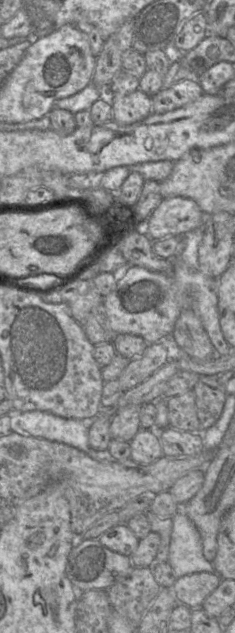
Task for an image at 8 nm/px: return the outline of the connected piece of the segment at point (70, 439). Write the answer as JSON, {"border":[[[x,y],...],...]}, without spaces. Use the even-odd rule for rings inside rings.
{"border":[[[45,411],[21,412],[19,426],[30,436],[73,446],[100,462],[117,461],[108,449],[95,450],[89,445],[89,428],[96,417],[63,418]]]}

